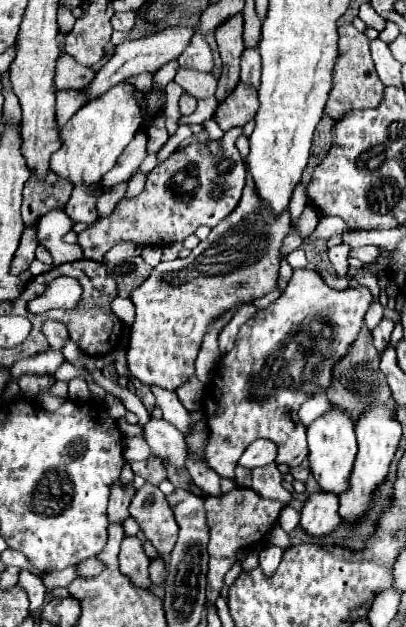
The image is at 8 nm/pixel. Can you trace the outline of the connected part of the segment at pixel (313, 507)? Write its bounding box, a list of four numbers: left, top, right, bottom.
[301,490,341,536]

